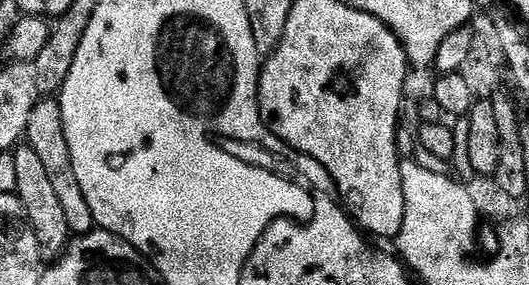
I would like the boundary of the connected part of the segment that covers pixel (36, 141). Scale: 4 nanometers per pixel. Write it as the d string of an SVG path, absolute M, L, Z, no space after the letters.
M41 100L34 108L34 112L30 112L30 124L26 124L24 133L26 145L34 148L34 153L39 156L58 196L58 204L62 204L69 231L79 236L97 229L94 216L90 212L90 204L86 204L86 196L78 184L78 175L74 172L74 160L70 160L70 144L66 144L66 124L62 124L62 108L59 101Z

